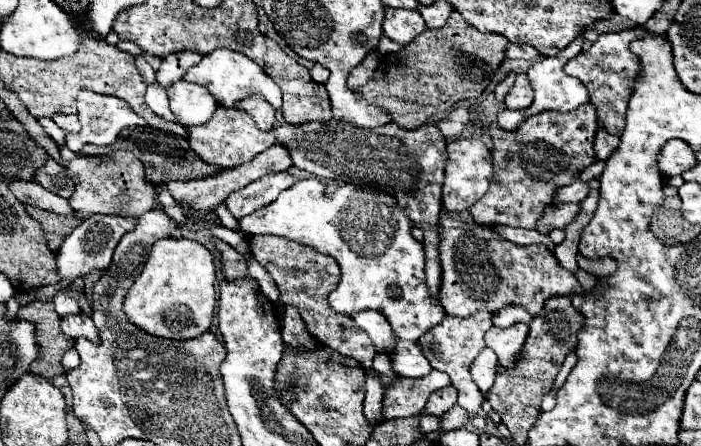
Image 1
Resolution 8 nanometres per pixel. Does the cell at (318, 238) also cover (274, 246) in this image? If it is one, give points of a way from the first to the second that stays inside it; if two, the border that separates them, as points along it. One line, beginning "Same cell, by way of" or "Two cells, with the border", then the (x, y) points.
Two cells, with the border (248, 236), (259, 234), (279, 235), (301, 244), (312, 246), (316, 251), (333, 257), (341, 269), (341, 279), (338, 288), (335, 290)

